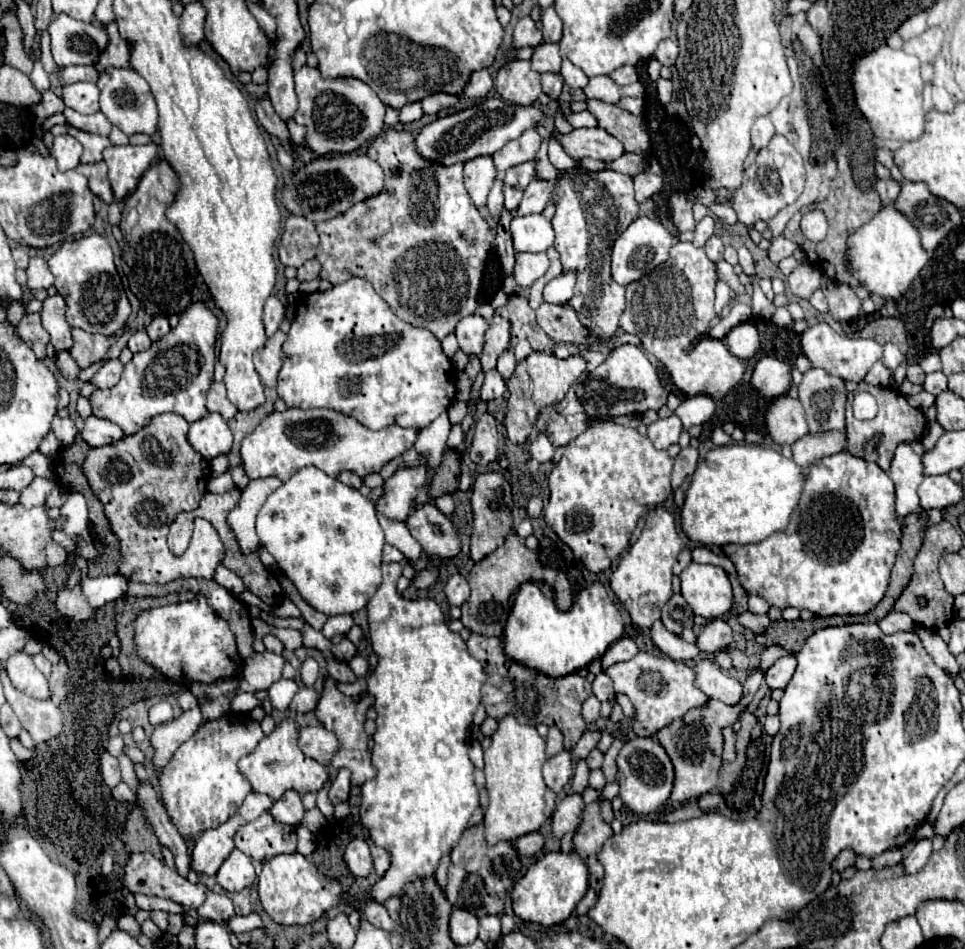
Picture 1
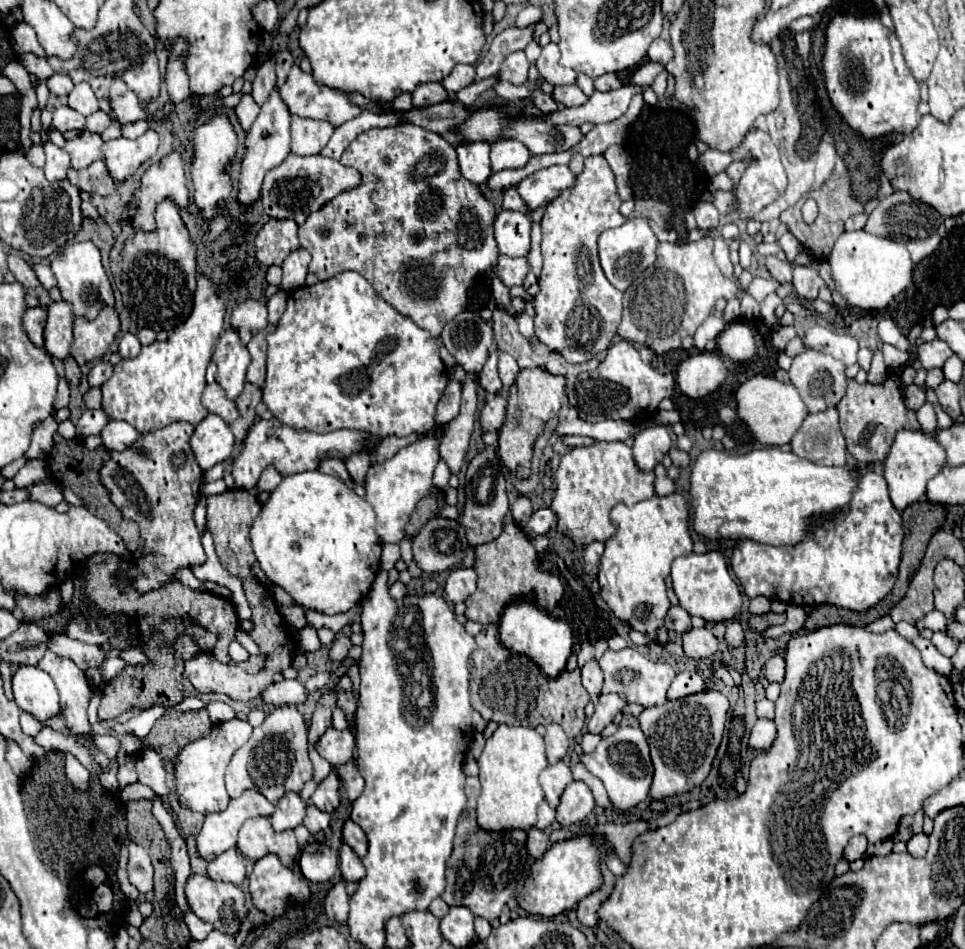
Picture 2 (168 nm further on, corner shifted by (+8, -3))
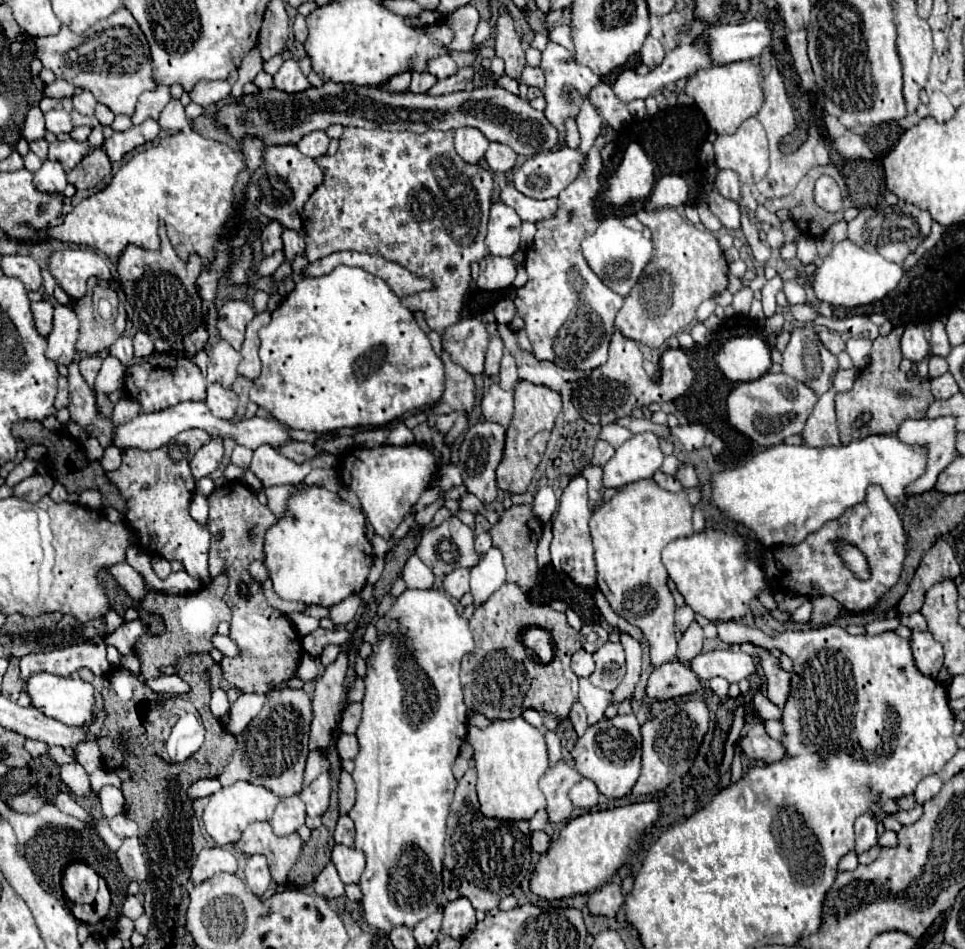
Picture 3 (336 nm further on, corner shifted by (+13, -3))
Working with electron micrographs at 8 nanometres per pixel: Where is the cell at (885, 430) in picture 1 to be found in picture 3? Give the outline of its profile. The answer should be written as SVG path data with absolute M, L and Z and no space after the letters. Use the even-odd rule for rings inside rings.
M905 314L901 316L901 324L895 326L887 336L877 336L873 342L873 352L871 352L871 362L865 370L861 370L861 374L855 380L855 386L849 392L837 394L835 398L835 408L837 408L837 424L839 424L839 434L841 434L841 442L847 444L851 442L851 438L865 438L867 434L893 434L897 432L897 428L901 426L901 422L909 420L909 418L923 418L927 408L933 404L933 394L929 392L929 380L927 384L919 384L919 378L909 378L905 372L899 370L899 362L901 362L901 352L899 352L899 338L903 334L903 322L905 322ZM903 390L905 396L899 398L897 392Z

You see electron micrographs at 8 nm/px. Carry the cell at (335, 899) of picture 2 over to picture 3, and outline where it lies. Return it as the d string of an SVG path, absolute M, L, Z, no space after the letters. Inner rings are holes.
M329 862L321 874L313 880L313 890L315 894L319 896L327 896L327 898L337 898L337 896L343 896L345 894L345 884L341 882L333 862Z

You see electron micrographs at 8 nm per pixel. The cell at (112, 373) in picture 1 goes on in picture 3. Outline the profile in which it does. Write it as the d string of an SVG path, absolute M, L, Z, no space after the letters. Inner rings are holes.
M83 356L81 360L79 360L79 370L81 370L81 376L85 378L85 382L89 384L89 386L93 386L93 382L95 382L95 378L97 378L97 372L99 372L99 368L101 368L101 358L99 356Z

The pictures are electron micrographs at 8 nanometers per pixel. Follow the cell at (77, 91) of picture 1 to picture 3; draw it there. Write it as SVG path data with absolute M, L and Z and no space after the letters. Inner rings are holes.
M87 90L81 92L79 96L73 96L73 106L75 106L75 110L81 112L81 114L93 114L95 104L97 104L95 96L93 96L91 92L87 92Z

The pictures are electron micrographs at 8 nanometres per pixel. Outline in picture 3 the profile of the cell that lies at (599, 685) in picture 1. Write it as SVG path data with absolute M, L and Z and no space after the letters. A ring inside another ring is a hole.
M583 648L577 650L571 658L571 670L577 674L577 676L583 676L587 678L593 670L595 670L595 662L593 662L593 656L587 654Z

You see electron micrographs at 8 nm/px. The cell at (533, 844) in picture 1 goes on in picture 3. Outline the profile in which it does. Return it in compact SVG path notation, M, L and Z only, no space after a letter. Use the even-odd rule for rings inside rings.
M533 832L533 834L531 834L531 848L533 848L533 852L537 852L537 854L547 852L549 840L551 840L551 838L549 838L545 832Z

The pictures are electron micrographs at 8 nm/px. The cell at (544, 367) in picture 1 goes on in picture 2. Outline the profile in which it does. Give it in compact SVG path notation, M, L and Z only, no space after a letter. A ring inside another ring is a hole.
M526 368L520 370L514 382L514 390L510 392L508 406L506 406L506 420L498 432L498 454L508 470L516 472L520 478L530 474L530 458L532 458L532 444L536 436L542 432L544 424L554 418L560 410L562 398L566 390L566 378L554 376L542 368Z

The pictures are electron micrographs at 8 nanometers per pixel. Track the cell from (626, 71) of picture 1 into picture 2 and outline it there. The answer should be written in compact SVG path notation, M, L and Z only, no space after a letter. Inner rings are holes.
M604 74L600 78L594 80L594 88L600 90L600 92L606 92L606 90L614 90L614 88L620 88L622 82L618 80L616 74Z

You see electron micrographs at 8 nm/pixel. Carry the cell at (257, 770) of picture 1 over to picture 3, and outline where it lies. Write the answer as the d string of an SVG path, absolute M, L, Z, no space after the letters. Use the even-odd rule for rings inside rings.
M273 684L267 692L263 710L237 736L237 750L219 776L221 784L231 786L237 780L247 780L251 784L267 786L279 796L299 794L303 788L303 770L309 754L311 718L311 698L303 688L279 688L279 684Z

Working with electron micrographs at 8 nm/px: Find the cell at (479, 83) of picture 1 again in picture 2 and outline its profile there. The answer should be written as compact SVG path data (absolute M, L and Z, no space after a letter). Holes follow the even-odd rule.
M460 64L460 66L454 66L454 70L452 70L452 74L448 78L444 78L442 86L446 88L446 92L450 96L454 96L458 90L470 86L474 82L474 76L476 76L476 68L474 66Z

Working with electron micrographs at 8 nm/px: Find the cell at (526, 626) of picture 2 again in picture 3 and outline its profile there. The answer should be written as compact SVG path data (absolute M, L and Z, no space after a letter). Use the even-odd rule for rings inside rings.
M529 628L523 634L523 644L527 648L531 648L543 662L551 662L551 658L553 658L551 636L543 628Z

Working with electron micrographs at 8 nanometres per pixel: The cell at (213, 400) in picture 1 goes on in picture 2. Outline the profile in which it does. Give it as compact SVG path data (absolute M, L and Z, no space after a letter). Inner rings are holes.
M212 382L206 386L206 390L202 394L202 406L208 412L218 414L226 424L230 424L238 418L238 410L236 410L234 402L224 396L224 390L218 386L218 382Z

